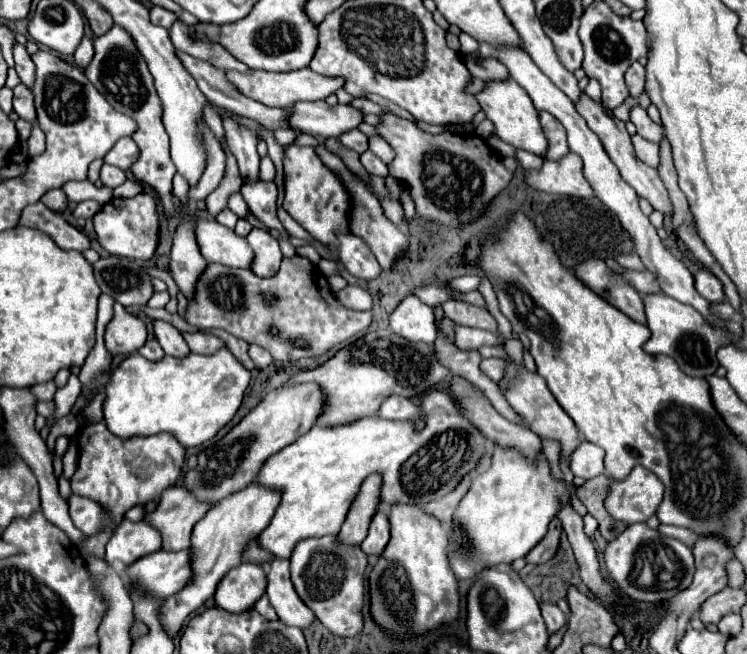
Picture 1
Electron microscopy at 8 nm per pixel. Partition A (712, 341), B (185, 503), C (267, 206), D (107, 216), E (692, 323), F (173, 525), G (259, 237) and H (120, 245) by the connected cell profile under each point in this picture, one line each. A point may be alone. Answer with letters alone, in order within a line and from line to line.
A E
B F
C
D H
G

